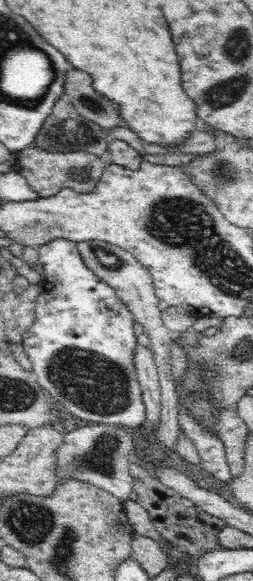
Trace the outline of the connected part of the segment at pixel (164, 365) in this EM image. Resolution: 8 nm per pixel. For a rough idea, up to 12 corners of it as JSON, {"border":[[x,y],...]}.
{"border":[[78,242],[86,267],[146,331],[162,386],[157,446],[179,433],[170,343],[152,275],[128,250]]}

